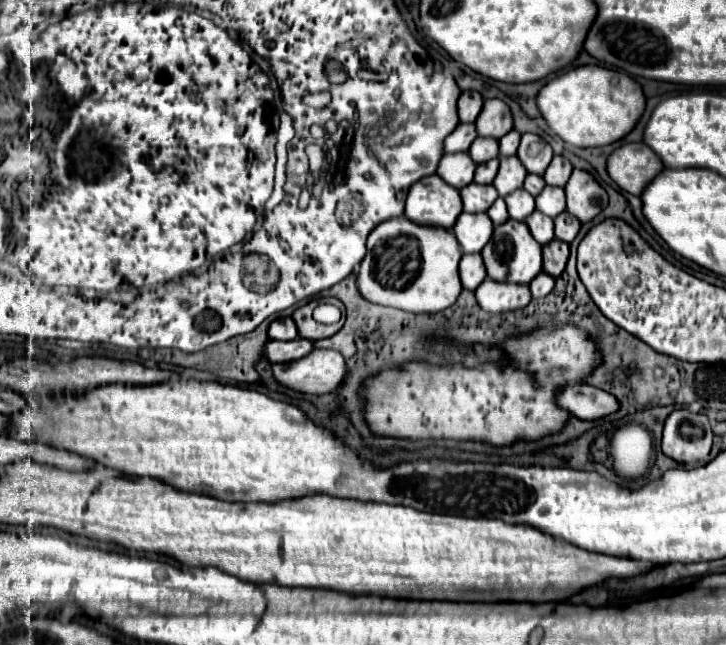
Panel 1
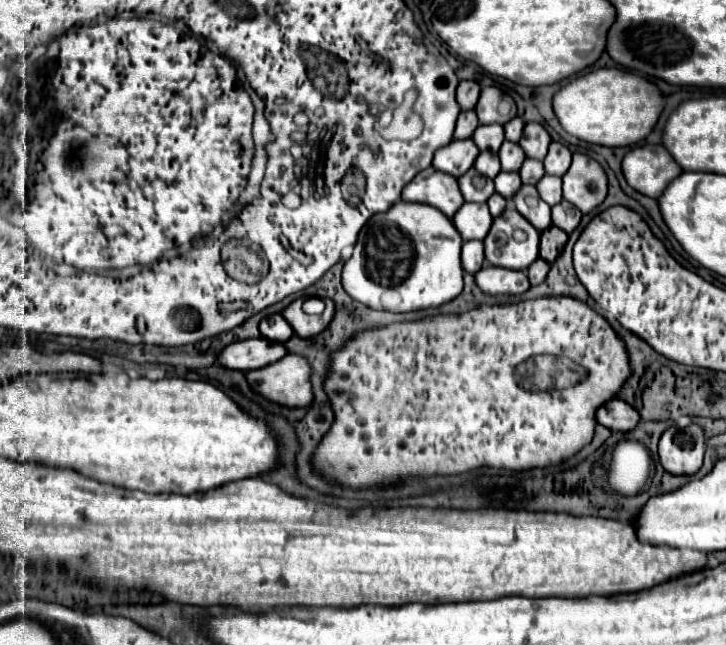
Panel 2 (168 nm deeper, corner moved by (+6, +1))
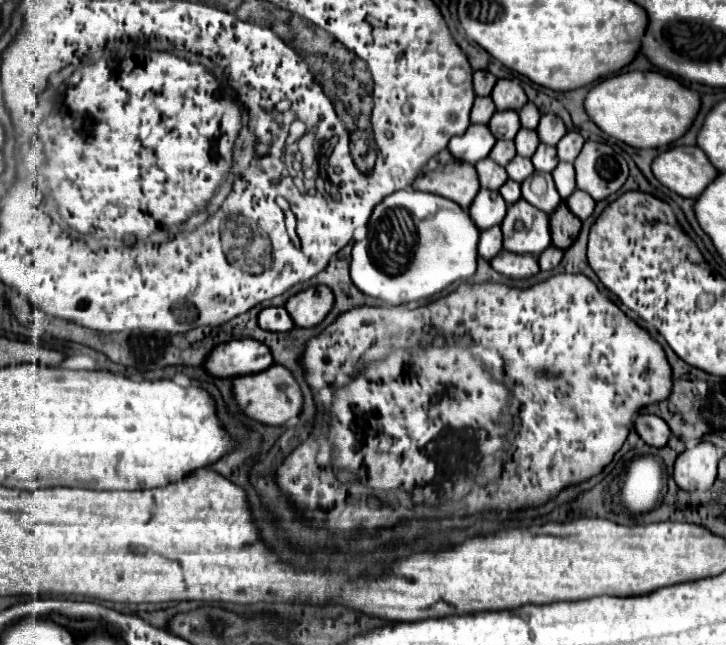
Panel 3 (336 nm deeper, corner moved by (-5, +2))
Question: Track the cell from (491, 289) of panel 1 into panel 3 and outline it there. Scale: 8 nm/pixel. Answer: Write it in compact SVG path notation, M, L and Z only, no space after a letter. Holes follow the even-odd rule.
M502 250L498 256L494 256L490 260L490 264L496 272L500 272L512 280L534 276L540 270L536 256L520 256L520 254L508 252L508 250Z

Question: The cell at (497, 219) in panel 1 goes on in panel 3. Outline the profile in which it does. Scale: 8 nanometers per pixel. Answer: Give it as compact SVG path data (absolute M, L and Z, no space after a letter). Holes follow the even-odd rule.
M506 180L506 184L500 188L500 194L506 200L506 204L514 204L516 200L522 198L522 194L520 194L520 182Z

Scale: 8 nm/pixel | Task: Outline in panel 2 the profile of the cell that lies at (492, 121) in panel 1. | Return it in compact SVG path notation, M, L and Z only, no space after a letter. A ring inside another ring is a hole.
M485 87L481 91L475 113L479 117L479 125L491 125L491 123L505 125L507 121L511 121L517 115L517 107L515 107L515 101L511 99L511 95L503 93L497 87ZM499 105L505 105L505 113L499 111Z

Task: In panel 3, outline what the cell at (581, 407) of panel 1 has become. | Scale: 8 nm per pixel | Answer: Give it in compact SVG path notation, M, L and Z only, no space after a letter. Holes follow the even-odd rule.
M640 414L636 418L636 430L640 434L640 438L648 444L648 446L656 446L656 448L664 448L672 436L668 424L652 414Z

